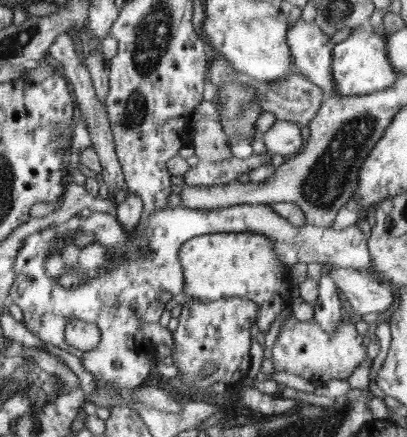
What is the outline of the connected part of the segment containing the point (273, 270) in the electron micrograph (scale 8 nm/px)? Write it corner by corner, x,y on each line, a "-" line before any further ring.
226,233
206,234
197,238
190,238
181,247
181,265
185,273
185,285
183,293
191,296
192,299
202,301
215,301
221,298
247,298
253,300
261,307
260,331
266,332
274,321
277,321
278,314
282,313
285,306
290,304
292,299
292,285
290,275
282,277
282,265
285,263
277,255
277,243
266,235
256,233

